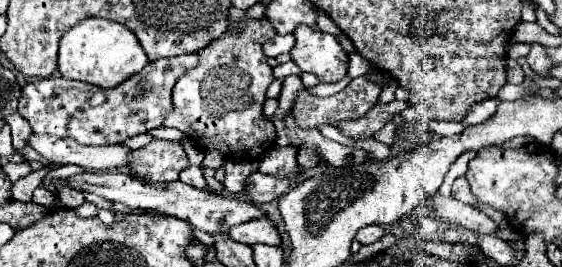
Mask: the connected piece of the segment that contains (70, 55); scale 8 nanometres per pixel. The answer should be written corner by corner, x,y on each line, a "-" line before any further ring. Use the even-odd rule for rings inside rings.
86,18
72,30
68,30
60,42
58,52
58,70
68,80
88,82
100,88
114,88
128,80
128,76
140,72
150,60
136,36
118,22
110,22
104,18

